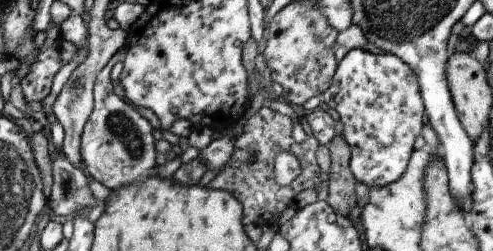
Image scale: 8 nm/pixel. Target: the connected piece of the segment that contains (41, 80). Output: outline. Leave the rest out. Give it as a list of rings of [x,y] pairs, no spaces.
[[[58,26],[45,27],[46,38],[38,49],[35,61],[30,65],[29,73],[19,81],[26,102],[41,101],[49,92],[54,74],[60,68],[59,42],[61,37]]]

